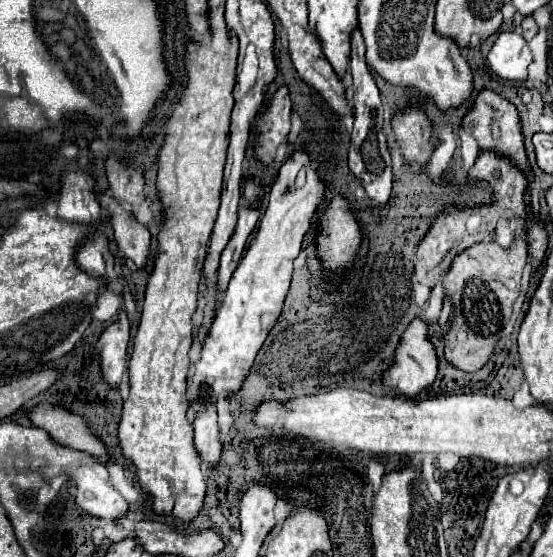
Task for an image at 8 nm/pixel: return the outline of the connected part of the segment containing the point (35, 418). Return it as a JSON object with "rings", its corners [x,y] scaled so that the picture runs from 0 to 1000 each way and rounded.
{"rings":[[[69,724],[58,741],[54,752],[65,767],[83,770],[105,795],[116,795],[123,803],[156,810],[184,828],[195,828],[195,810],[188,803],[184,792],[177,792],[159,763],[148,756],[148,749],[130,745],[123,738],[116,738],[105,727],[94,724]]]}

